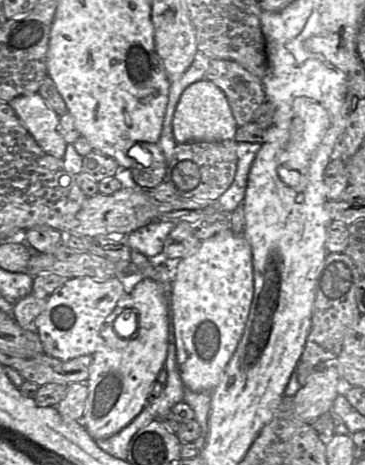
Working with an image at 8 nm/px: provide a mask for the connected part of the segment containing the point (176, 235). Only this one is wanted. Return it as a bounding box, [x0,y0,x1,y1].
[163,221,202,259]

